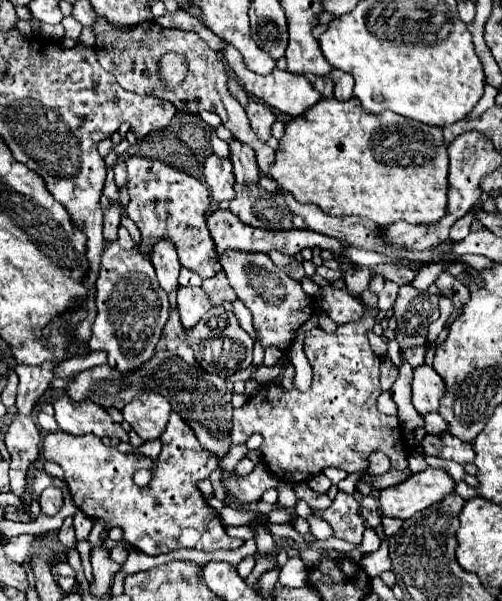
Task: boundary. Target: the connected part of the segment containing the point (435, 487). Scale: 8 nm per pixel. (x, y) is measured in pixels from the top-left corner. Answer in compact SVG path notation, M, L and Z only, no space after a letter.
M427 467L421 473L409 475L403 483L397 483L379 493L381 513L385 517L409 519L417 511L443 501L449 493L455 491L455 481L445 469Z

